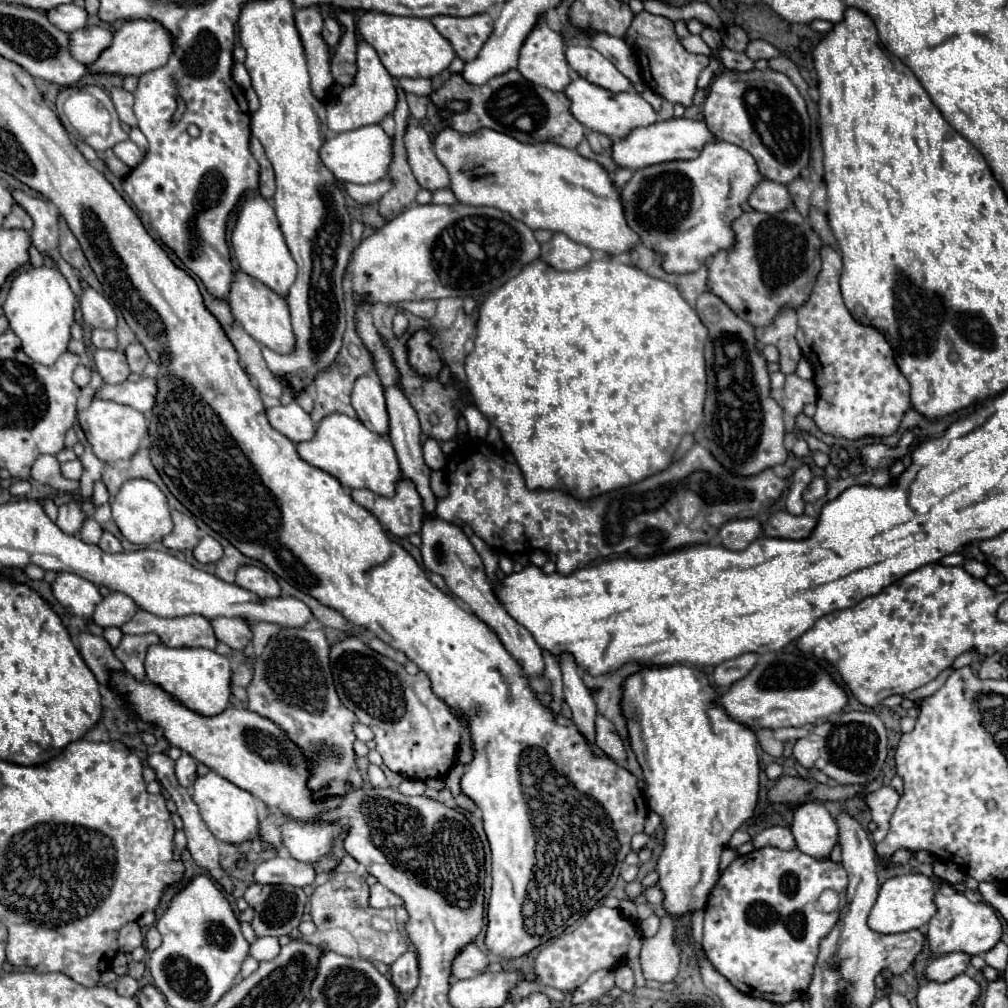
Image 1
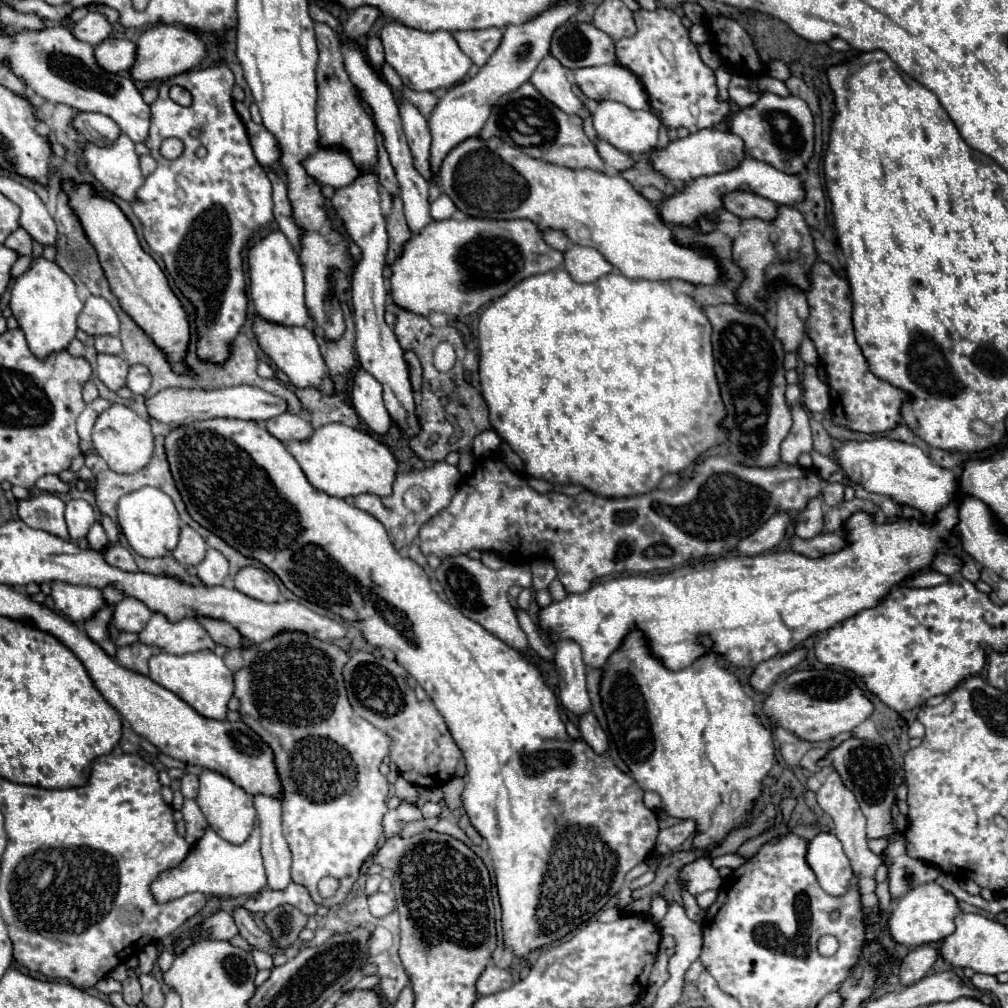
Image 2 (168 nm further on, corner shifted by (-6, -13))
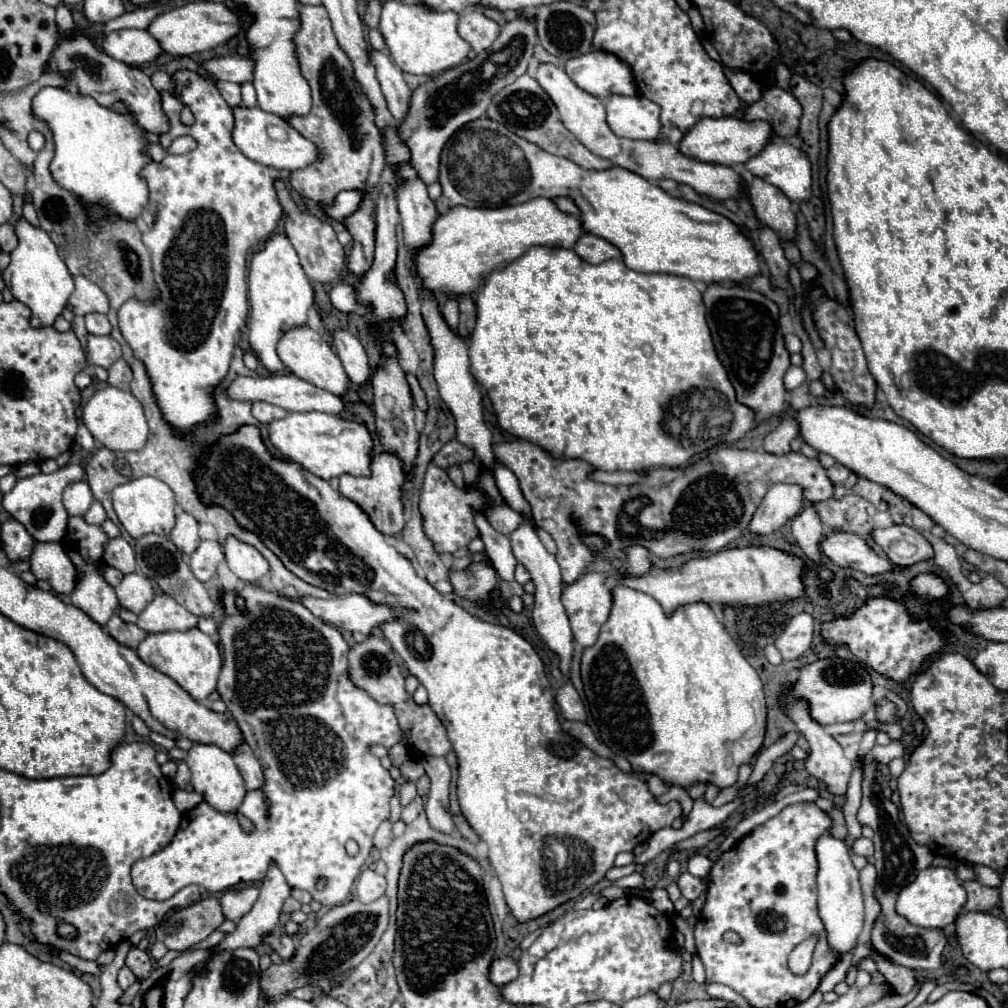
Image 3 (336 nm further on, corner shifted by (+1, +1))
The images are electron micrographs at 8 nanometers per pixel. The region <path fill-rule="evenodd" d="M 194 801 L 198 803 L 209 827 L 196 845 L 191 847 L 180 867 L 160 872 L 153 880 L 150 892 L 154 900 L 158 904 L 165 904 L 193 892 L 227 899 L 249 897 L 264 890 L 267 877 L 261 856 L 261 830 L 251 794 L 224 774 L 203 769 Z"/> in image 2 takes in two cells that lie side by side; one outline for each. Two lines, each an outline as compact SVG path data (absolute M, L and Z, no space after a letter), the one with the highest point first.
M203 769L199 776L198 795L194 801L198 803L209 827L231 844L238 845L246 842L257 822L257 812L251 794L246 793L220 772Z
M256 822L246 842L238 845L222 839L213 828L208 827L196 845L191 847L180 867L160 872L150 884L150 892L158 904L165 904L193 892L227 899L253 896L266 887L267 877L261 856L261 830Z

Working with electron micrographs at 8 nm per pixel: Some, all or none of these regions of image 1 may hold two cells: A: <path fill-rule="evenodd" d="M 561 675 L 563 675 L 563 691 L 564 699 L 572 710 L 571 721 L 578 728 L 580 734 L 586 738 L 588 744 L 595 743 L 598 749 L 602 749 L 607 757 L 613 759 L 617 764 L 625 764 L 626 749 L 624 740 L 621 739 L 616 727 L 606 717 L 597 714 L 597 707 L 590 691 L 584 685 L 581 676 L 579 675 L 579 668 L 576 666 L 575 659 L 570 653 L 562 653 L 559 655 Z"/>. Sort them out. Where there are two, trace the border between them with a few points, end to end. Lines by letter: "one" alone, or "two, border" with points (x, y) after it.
A: two, border (597, 714), (595, 717), (595, 742)

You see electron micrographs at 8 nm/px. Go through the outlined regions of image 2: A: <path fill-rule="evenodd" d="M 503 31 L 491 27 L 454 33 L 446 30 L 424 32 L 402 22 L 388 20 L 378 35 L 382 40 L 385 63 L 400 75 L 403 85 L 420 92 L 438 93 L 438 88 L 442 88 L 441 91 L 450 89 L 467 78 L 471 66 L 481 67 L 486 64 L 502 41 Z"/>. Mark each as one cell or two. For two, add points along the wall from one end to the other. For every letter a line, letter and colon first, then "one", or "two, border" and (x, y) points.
A: two, border (453, 33), (459, 49), (473, 64)

